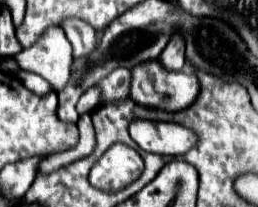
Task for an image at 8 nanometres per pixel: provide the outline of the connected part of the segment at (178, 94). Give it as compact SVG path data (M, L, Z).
M150 61L150 65L138 65L138 69L132 69L132 73L134 81L130 85L130 97L134 103L148 109L176 113L194 105L200 95L200 81L196 73L168 73L162 69L162 65L158 65L158 61Z

